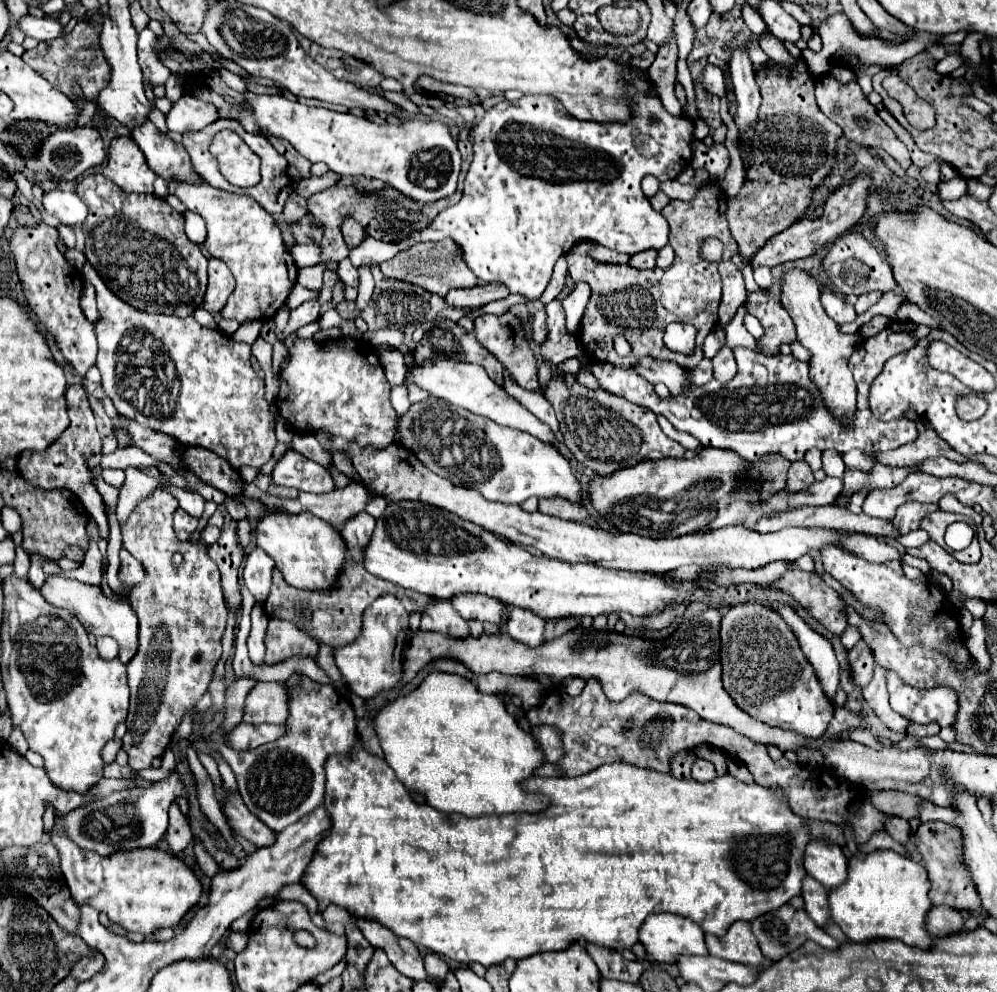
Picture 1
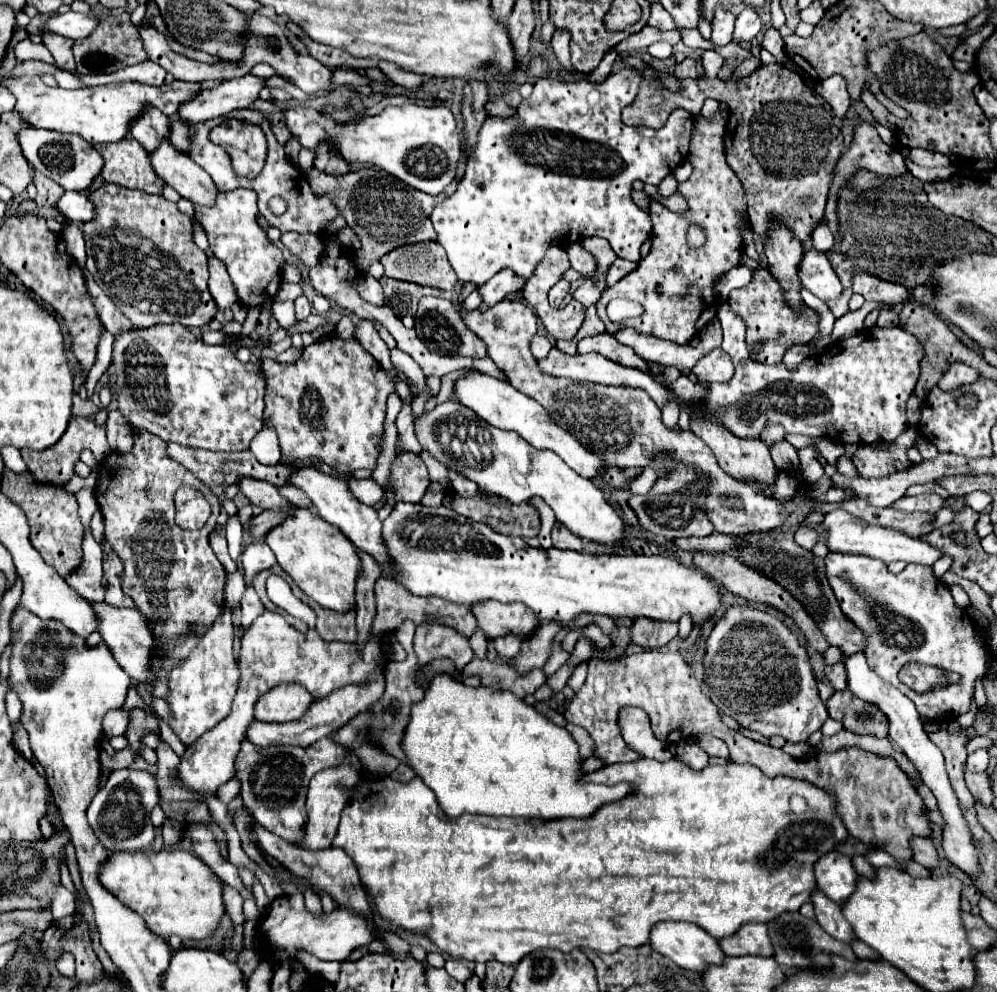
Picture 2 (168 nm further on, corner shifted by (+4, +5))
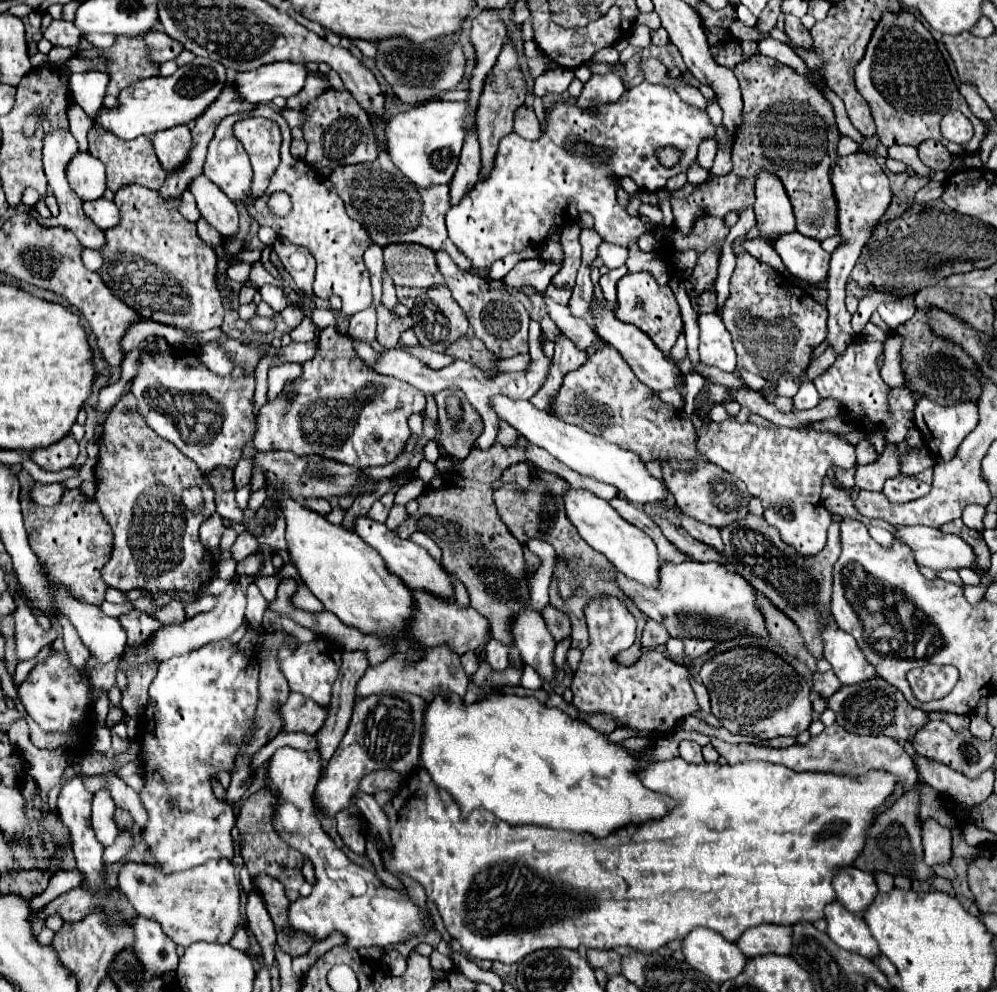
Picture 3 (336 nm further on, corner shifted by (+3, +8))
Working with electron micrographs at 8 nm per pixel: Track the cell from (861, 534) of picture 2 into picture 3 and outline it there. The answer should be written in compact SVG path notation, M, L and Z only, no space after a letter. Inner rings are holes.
M896 527L896 539L902 539L916 557L920 567L930 567L934 571L942 569L962 569L968 567L978 573L978 563L972 547L958 535L946 535L932 527Z

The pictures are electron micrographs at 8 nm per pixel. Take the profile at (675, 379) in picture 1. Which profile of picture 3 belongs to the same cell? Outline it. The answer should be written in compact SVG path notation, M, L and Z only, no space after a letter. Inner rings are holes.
M540 293L540 295L544 297L544 303L546 303L546 309L548 309L550 319L558 325L558 329L560 329L578 349L594 351L596 347L602 347L602 345L604 345L604 343L598 339L598 335L594 333L594 329L592 329L584 319L574 317L566 305L554 303L546 293Z

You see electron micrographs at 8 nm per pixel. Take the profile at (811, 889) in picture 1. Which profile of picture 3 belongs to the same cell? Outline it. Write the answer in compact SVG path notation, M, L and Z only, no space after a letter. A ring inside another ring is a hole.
M830 903L826 909L826 921L828 921L828 937L842 949L858 953L866 959L876 959L880 953L880 947L876 939L870 935L870 929L866 927L862 915L850 913L840 903Z

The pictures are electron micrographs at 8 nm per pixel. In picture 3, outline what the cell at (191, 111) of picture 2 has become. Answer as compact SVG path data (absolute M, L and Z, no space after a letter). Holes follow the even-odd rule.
M270 63L236 75L236 91L250 103L272 103L274 97L296 95L308 77L306 63Z

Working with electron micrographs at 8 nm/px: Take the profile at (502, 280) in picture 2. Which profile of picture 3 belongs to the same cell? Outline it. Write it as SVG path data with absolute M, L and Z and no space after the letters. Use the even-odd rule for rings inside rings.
M530 259L530 261L520 261L506 277L504 285L508 287L534 287L536 291L544 291L552 277L560 271L560 263L546 261L546 259Z

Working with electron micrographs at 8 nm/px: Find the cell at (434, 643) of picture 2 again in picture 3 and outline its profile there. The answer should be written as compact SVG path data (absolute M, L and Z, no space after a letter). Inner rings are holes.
M426 647L426 655L414 665L406 667L404 655L396 653L388 657L384 663L376 667L368 667L364 677L358 681L356 695L366 697L372 693L384 693L384 691L404 691L404 693L414 693L422 697L426 703L432 703L436 697L448 699L452 693L464 699L466 687L468 687L468 677L460 665L460 655L454 655L454 651L448 651L446 647Z

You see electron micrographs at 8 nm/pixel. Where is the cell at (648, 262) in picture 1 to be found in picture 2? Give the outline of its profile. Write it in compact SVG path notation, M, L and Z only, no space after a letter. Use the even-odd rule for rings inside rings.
M617 258L617 260L611 264L609 272L607 272L607 284L609 284L609 286L615 284L617 280L621 280L625 274L633 272L635 268L637 268L637 262L629 262L629 260L625 260L625 258Z

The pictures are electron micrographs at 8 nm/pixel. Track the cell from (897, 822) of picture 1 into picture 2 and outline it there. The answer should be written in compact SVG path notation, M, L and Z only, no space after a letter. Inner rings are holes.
M913 838L913 860L923 864L925 868L935 868L937 866L937 852L935 846L929 838Z

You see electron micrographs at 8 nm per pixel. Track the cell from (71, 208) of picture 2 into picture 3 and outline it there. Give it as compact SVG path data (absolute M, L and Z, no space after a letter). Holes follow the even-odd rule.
M96 199L90 203L84 203L84 211L86 215L104 231L110 227L116 227L120 223L120 211L116 207L116 203L112 199Z

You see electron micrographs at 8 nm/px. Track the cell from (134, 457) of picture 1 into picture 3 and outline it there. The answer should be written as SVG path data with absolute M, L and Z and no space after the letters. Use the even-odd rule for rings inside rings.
M34 483L34 487L30 489L30 499L34 499L38 505L56 505L62 497L64 489L60 483L52 483L52 485L40 485L40 483Z

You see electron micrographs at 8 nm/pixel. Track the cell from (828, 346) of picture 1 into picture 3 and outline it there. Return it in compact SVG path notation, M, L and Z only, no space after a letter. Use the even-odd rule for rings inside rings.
M758 171L756 175L754 211L760 237L764 237L766 241L796 229L792 205L782 187L782 181L778 179L778 175L770 175L770 171Z

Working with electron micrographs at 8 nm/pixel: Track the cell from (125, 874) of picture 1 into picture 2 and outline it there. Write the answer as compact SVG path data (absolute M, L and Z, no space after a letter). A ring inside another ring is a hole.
M179 848L161 852L115 852L101 866L99 882L105 884L105 890L117 896L125 906L137 912L153 934L163 938L179 936L181 940L201 940L215 930L221 914L225 912L221 898L221 880L205 862Z

